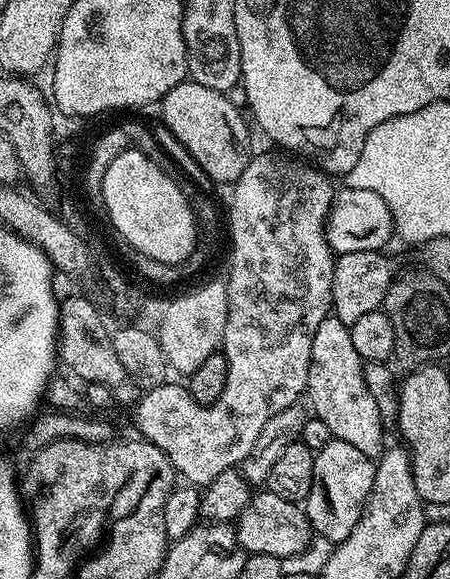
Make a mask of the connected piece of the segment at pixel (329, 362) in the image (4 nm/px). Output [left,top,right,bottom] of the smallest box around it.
[306,318,384,459]

